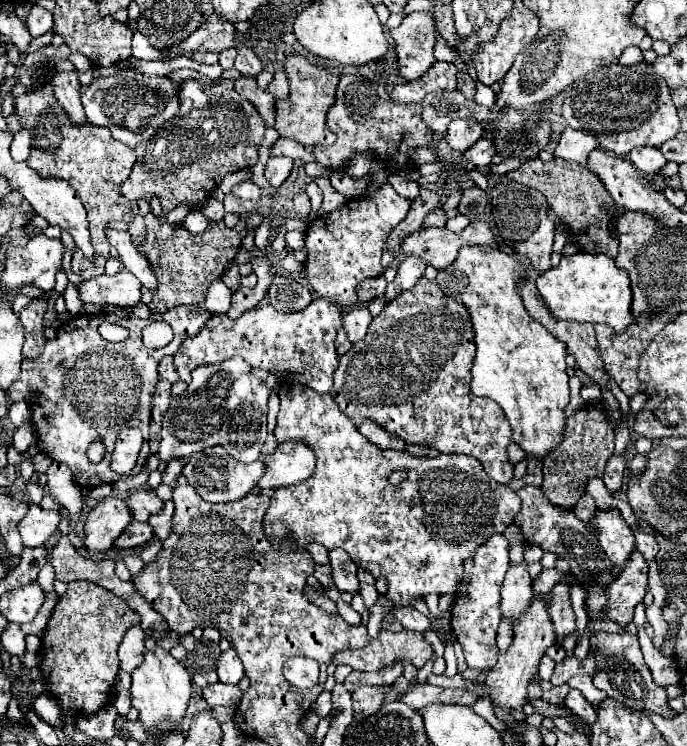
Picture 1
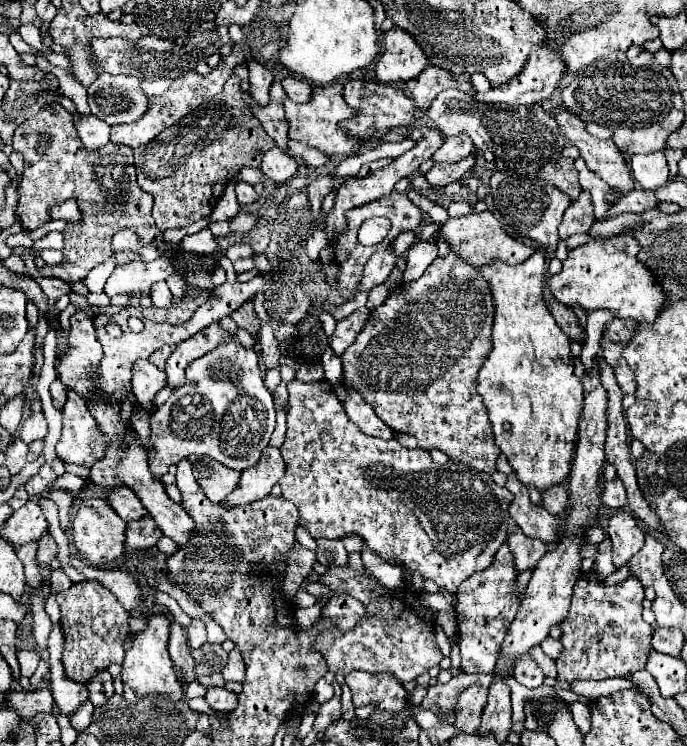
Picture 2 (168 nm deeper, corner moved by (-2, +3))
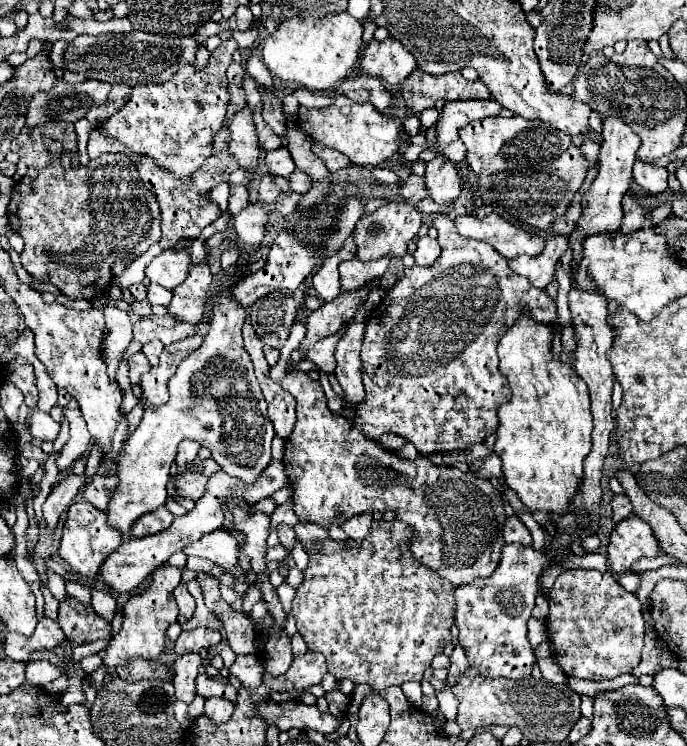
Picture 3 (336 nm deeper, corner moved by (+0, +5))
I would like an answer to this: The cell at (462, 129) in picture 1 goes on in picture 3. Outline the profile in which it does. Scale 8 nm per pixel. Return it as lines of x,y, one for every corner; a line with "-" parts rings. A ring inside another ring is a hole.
442,155
426,163
424,185
428,189
428,197
438,205
458,199
460,189
462,189
454,163
450,163

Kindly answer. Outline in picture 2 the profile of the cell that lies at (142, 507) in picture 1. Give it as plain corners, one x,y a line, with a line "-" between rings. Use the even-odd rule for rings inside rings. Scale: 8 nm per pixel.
118,487
108,495
110,505
124,521
136,521
148,515
148,511
142,507
142,501
130,491
130,487

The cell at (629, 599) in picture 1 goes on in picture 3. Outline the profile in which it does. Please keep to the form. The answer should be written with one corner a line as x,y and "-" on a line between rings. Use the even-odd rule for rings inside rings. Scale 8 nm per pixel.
570,569
564,571
552,591
546,595
550,603
550,615
546,621
548,627
548,639
554,647
556,661
564,669
568,677
576,679
614,679
622,673
630,673
638,663
642,655
644,645
644,619
642,619
642,605
634,593
624,591
609,569
606,573
600,571
588,571
588,569

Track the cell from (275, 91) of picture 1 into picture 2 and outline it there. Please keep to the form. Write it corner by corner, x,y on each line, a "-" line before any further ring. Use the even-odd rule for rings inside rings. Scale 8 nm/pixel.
294,75
284,77
282,87
284,87
288,99
292,99
296,103
306,103
310,99
310,93
312,93
312,85
306,83
306,79
298,79

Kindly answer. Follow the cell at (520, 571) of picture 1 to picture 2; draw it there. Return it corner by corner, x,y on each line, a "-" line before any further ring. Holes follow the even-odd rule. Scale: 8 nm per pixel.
520,529
508,537
508,547
514,557
514,569
518,575
526,569
532,569
546,553
546,543
542,543
540,539
526,537

